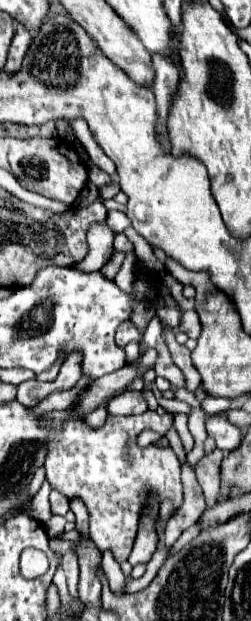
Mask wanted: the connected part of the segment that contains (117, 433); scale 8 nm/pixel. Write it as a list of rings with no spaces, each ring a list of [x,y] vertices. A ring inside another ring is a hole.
[[[152,410],[140,416],[108,416],[106,424],[100,428],[90,428],[82,420],[66,422],[60,434],[48,438],[48,458],[46,458],[46,478],[52,488],[62,492],[66,498],[80,498],[90,512],[90,536],[100,550],[112,550],[116,562],[128,558],[142,508],[150,494],[158,496],[158,502],[172,500],[178,508],[182,504],[182,482],[180,482],[180,462],[174,450],[168,448],[138,448],[136,436],[144,428],[168,430],[172,416],[166,420]],[[126,442],[132,442],[126,450]]]

